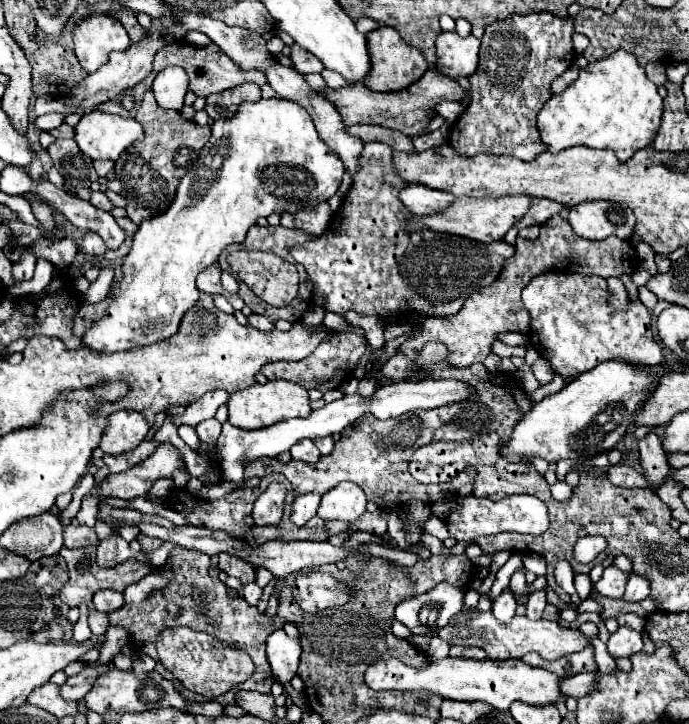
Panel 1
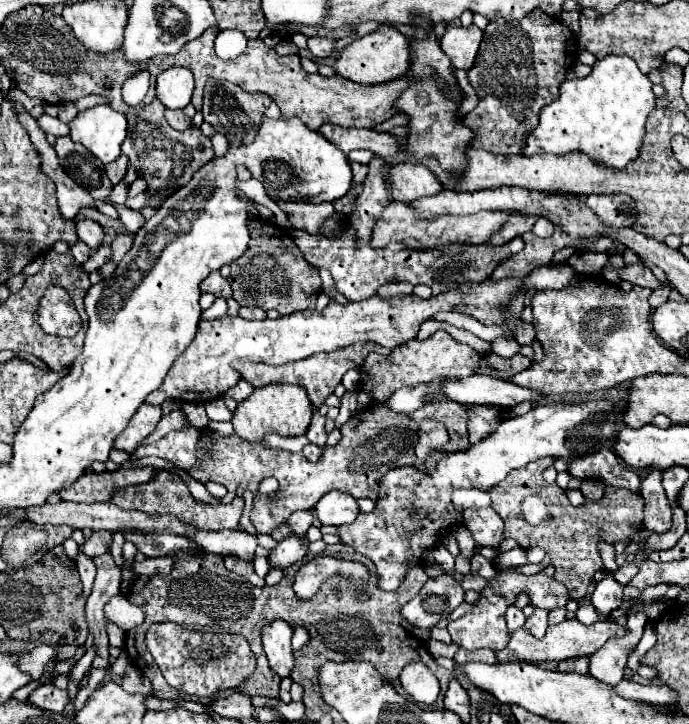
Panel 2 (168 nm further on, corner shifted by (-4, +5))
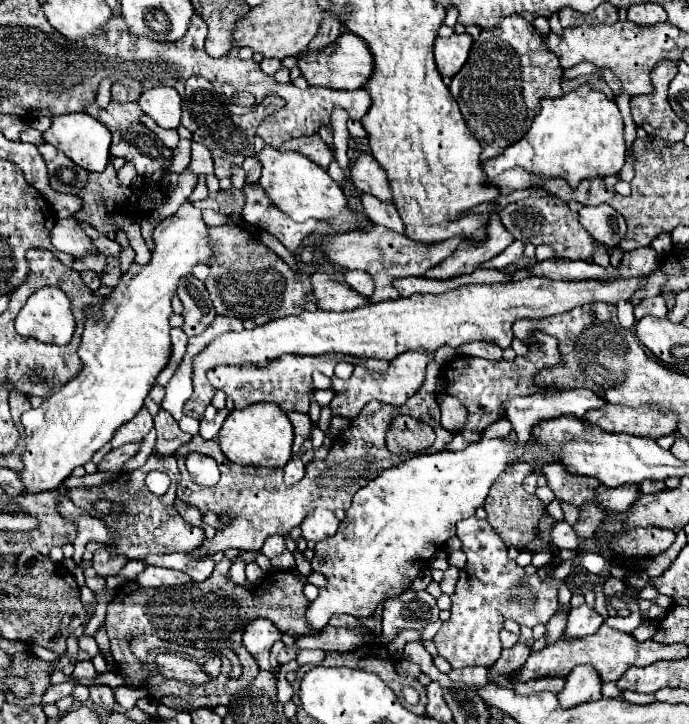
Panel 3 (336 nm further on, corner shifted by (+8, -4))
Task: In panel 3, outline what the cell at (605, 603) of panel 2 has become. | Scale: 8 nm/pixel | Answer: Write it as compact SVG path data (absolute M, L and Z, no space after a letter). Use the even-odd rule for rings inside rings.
M582 604L578 608L570 610L568 624L566 624L566 636L568 638L580 638L580 636L590 636L602 626L604 618L596 612L594 606Z

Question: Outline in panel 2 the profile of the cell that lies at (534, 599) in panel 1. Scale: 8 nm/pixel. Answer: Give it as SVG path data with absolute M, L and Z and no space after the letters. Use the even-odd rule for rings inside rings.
M536 609L532 617L526 619L526 625L524 625L536 639L542 639L546 635L546 629L548 629L548 611L540 611Z

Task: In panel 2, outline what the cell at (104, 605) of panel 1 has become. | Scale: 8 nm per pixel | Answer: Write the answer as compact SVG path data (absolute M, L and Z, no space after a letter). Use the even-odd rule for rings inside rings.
M116 595L116 599L110 599L108 601L108 607L106 609L106 619L110 621L110 617L118 617L116 619L116 625L122 629L122 631L130 631L134 629L138 623L144 621L144 611L132 603L128 603L128 597L126 595ZM126 617L130 617L130 621L126 621ZM138 621L138 623L136 623Z

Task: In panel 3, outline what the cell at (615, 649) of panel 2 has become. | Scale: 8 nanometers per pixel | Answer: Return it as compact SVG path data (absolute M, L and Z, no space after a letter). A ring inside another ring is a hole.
M590 664L576 666L566 676L566 686L558 694L562 708L572 708L576 704L598 700L598 698L602 698L602 680L596 668L590 668Z

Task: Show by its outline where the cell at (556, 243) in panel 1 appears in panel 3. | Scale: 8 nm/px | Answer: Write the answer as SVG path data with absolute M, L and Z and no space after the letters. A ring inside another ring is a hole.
M420 348L420 352L404 352L396 356L396 360L390 362L390 368L386 372L370 372L364 366L356 364L354 372L348 380L342 378L332 378L332 386L336 390L336 396L330 402L332 414L344 416L344 418L354 418L358 412L364 408L366 402L370 400L380 400L392 406L402 406L406 402L406 396L412 396L420 390L420 386L426 380L426 366L434 360L434 352L428 352L426 348Z

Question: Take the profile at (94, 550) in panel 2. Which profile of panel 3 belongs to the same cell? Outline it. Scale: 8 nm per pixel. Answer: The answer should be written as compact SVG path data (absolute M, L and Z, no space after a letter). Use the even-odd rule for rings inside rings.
M104 546L102 548L98 548L96 552L94 552L94 558L92 558L92 568L94 568L94 572L98 574L98 576L116 576L124 566L126 566L126 562L128 562L128 558L126 556L120 556L120 554L116 554L116 556L112 556Z

